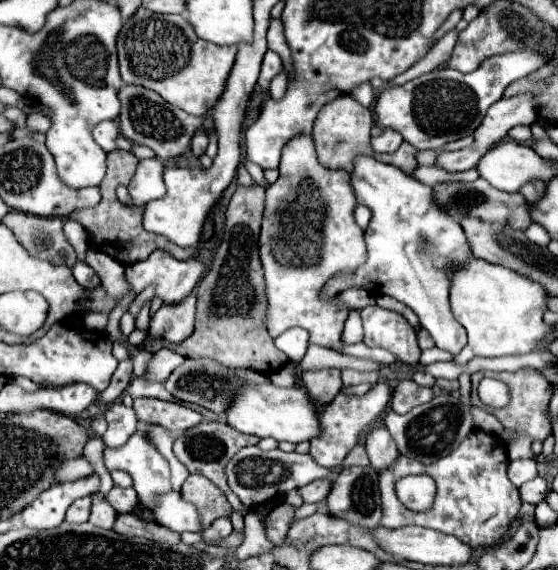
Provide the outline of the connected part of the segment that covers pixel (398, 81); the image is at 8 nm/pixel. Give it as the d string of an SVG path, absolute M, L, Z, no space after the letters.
M456 29L448 31L444 37L440 37L440 39L436 41L436 45L428 51L428 55L426 55L424 59L420 59L420 61L418 61L414 67L410 67L406 73L390 79L388 85L394 85L394 87L396 87L396 85L404 85L404 83L408 83L410 79L414 79L414 77L418 77L418 75L422 75L422 73L428 73L428 71L432 71L434 67L446 63L446 61L450 59L450 53L452 53L454 45L456 45L456 37L458 37L458 31L456 31Z

